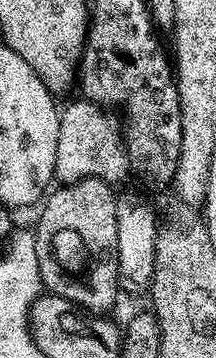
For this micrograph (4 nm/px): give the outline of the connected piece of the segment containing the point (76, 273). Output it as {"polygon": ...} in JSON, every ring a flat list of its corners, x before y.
{"polygon":[[96,177,58,185,45,196,38,224,32,227,43,288,51,295,64,297,86,313,109,312,106,310,120,296,117,200,115,188]]}

